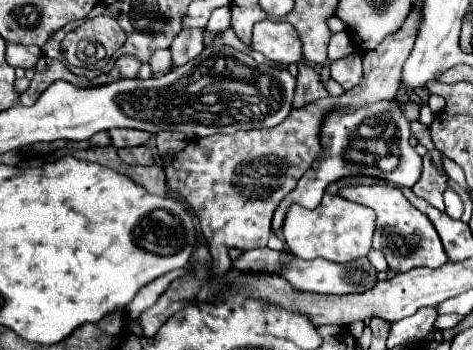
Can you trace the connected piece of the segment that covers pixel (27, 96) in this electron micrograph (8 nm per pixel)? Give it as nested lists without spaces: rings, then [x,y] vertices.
[[[42,55],[42,57],[38,59],[38,63],[36,63],[36,75],[34,75],[30,87],[20,95],[20,103],[22,103],[22,105],[34,105],[36,99],[42,95],[42,91],[44,91],[46,87],[50,87],[50,85],[52,85],[54,81],[58,81],[58,79],[70,81],[70,83],[74,83],[74,85],[78,85],[78,87],[82,87],[82,85],[88,83],[86,77],[78,77],[78,75],[70,73],[70,71],[64,67],[64,63]]]

